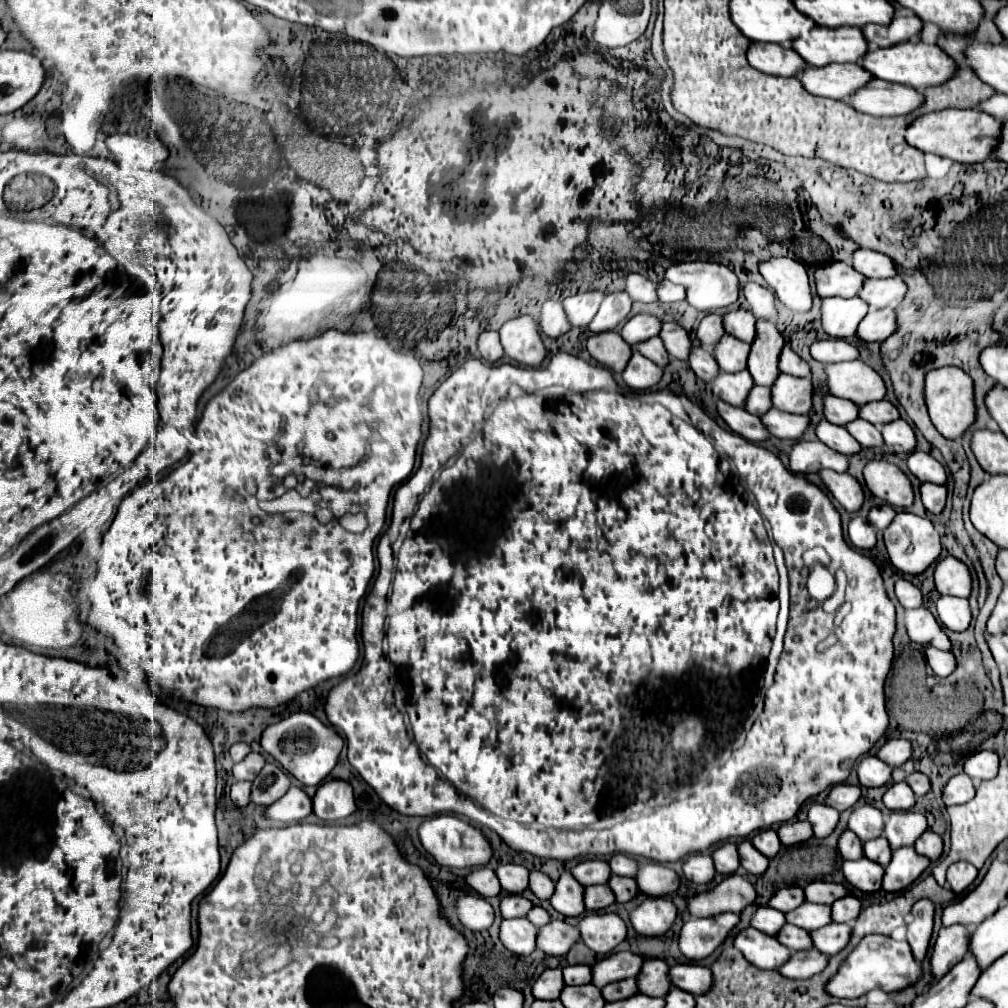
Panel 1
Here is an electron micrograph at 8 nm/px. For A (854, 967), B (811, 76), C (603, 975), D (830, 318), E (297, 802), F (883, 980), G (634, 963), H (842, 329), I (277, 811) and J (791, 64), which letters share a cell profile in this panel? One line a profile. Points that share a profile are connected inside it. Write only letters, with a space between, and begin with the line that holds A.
A F
B
C G
D H
E I
J

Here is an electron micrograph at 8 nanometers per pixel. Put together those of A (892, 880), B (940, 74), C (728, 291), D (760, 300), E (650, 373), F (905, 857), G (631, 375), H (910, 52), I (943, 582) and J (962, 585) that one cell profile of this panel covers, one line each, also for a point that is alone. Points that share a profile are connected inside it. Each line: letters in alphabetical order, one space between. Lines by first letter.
A F
B H
C
D
E G
I J

